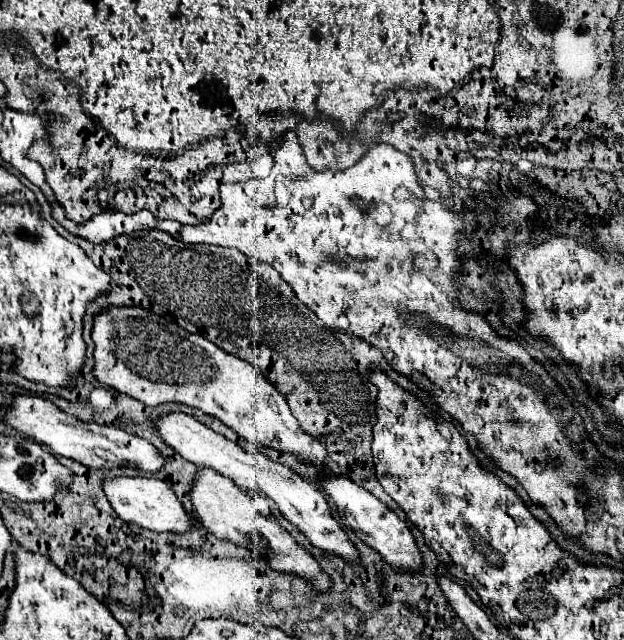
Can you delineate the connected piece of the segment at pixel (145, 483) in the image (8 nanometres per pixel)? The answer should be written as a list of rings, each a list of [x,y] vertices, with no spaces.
[[[113,478],[105,480],[103,490],[107,494],[107,500],[115,508],[121,520],[139,524],[147,530],[155,532],[175,532],[175,534],[185,534],[193,530],[195,526],[195,516],[189,514],[175,492],[161,480],[155,478]]]

